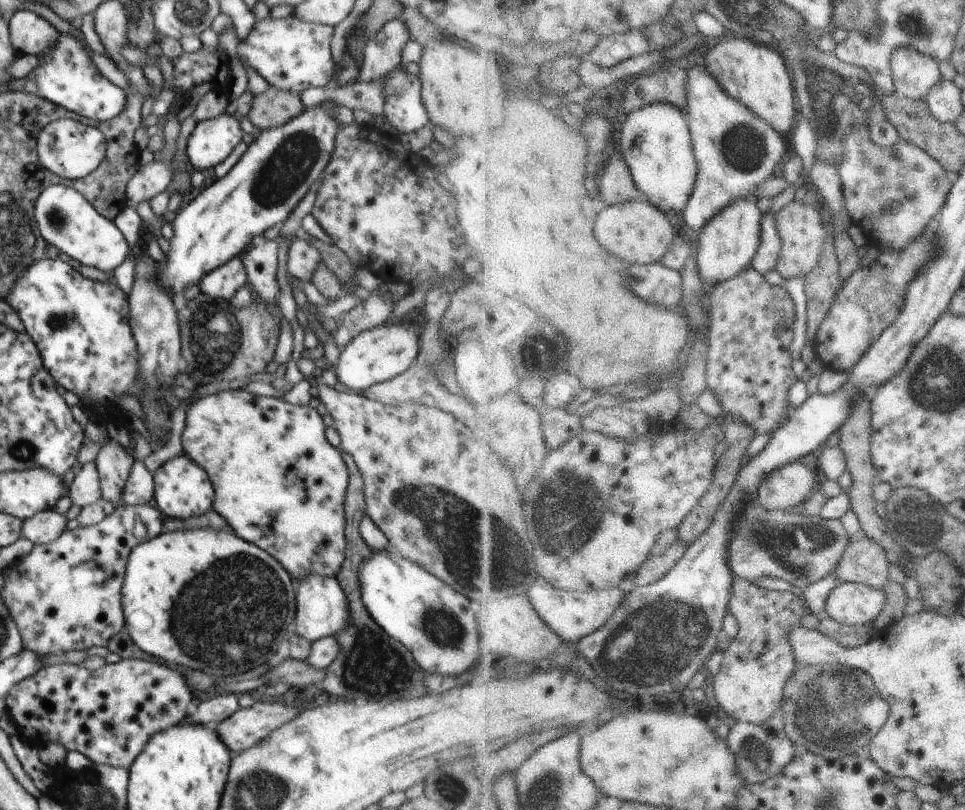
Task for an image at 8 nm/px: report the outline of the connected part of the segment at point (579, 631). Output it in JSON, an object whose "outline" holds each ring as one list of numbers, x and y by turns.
{"outline":[[541,576,528,595,540,616,560,634,566,643,574,642,576,644,606,626,619,611,622,603,627,599,628,593,618,587,595,591,569,591,559,589,552,584,552,581]]}

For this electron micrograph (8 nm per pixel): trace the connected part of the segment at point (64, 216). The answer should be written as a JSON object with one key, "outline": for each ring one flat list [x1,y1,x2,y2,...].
{"outline":[[56,184,45,188,34,204,34,216,37,220,38,230,40,230,44,240,48,244,55,246,59,252,64,252,70,258,79,260,81,265,112,274,131,252,127,238,114,224,114,221,102,216,74,187]]}

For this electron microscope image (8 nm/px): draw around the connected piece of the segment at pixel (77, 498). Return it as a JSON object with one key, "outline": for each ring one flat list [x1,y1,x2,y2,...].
{"outline":[[95,461,83,464,69,486,71,502,83,507,101,502,101,494,101,482]]}

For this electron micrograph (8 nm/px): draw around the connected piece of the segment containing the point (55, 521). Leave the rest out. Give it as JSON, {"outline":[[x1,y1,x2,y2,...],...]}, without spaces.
{"outline":[[53,510,40,511,29,519,23,519,23,537,34,545,55,541,65,530,69,520]]}

